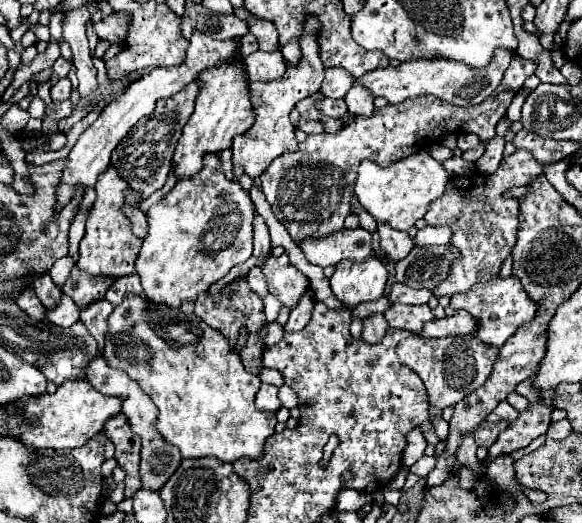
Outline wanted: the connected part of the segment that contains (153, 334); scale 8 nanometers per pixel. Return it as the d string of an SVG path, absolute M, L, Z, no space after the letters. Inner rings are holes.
M131 292L125 296L123 304L115 306L107 324L103 348L105 362L113 368L125 370L139 382L143 392L159 408L157 430L169 444L175 444L181 450L183 458L215 456L223 462L233 462L243 456L251 460L261 458L265 440L275 432L277 418L273 412L255 406L255 394L261 380L243 368L239 354L231 352L231 346L221 332L209 328L203 320L197 320L195 314L185 314L175 308L153 308L153 304L145 300L145 294L133 296Z

